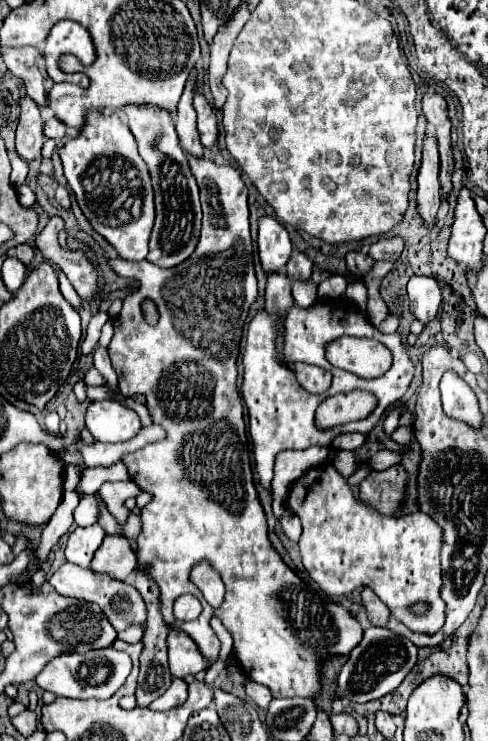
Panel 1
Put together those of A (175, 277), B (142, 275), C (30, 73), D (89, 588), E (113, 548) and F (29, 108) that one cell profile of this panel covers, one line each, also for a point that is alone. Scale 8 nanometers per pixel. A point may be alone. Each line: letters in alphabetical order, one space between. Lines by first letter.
A B
C
D
E
F

